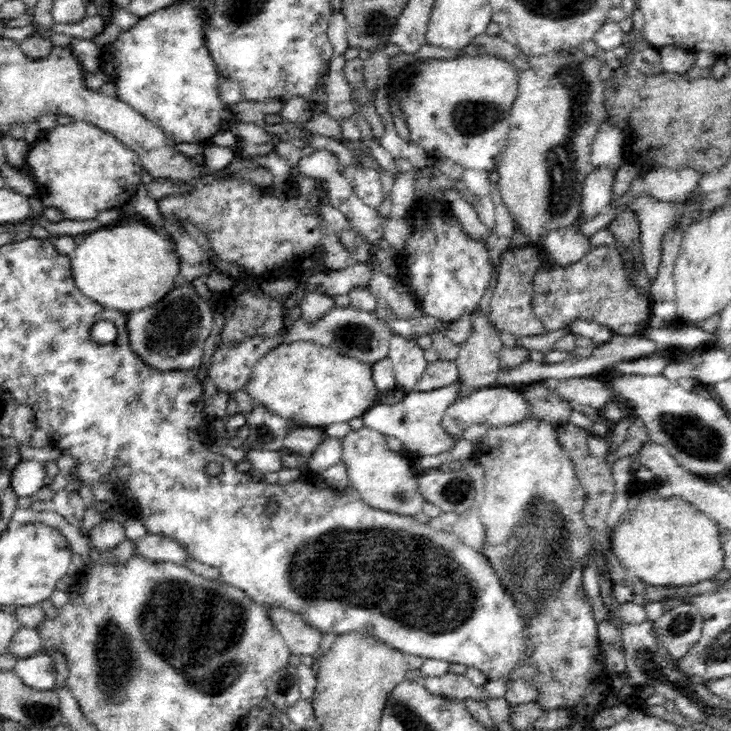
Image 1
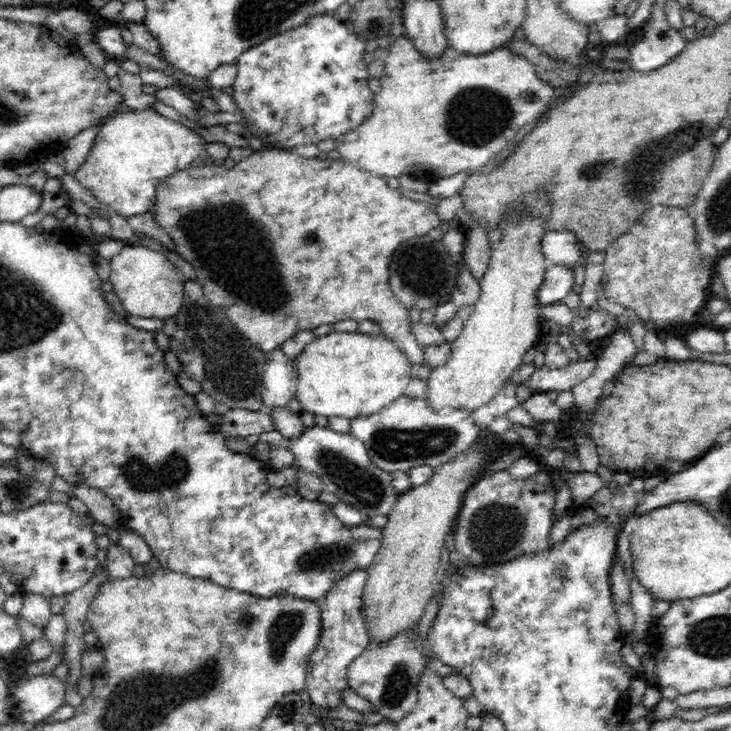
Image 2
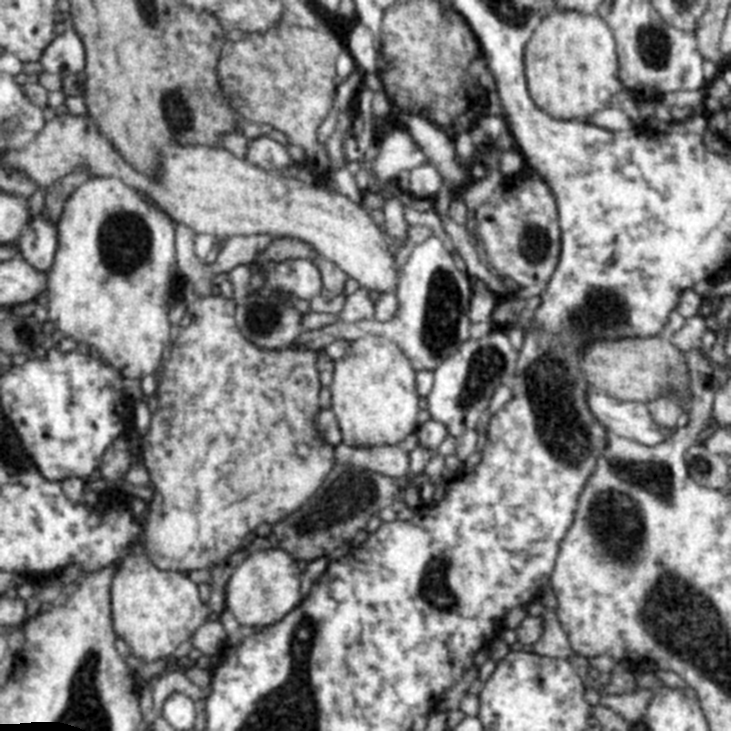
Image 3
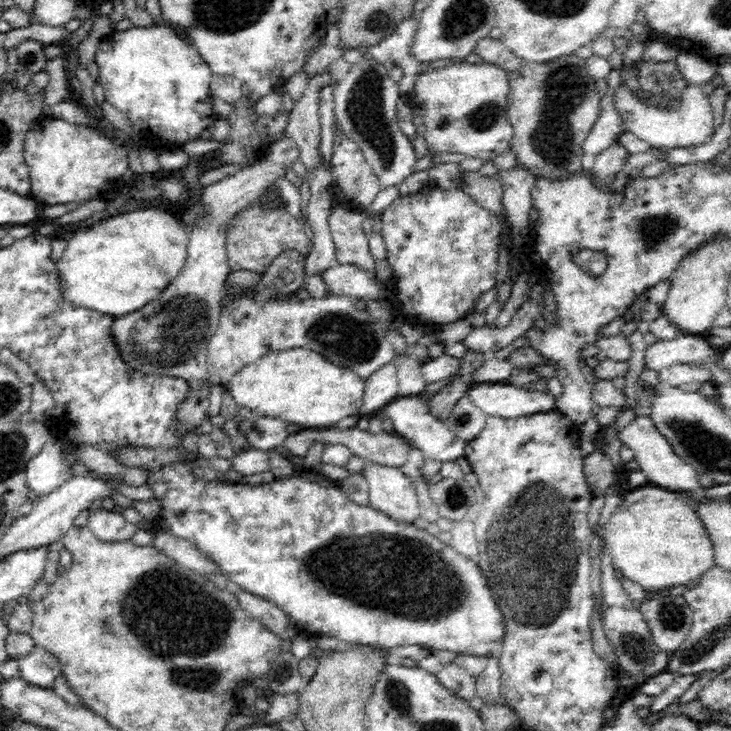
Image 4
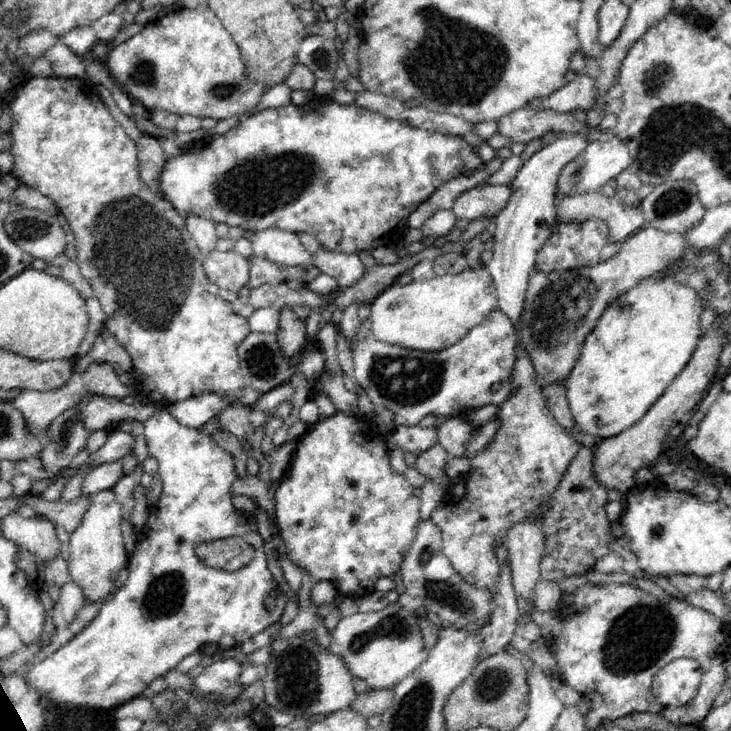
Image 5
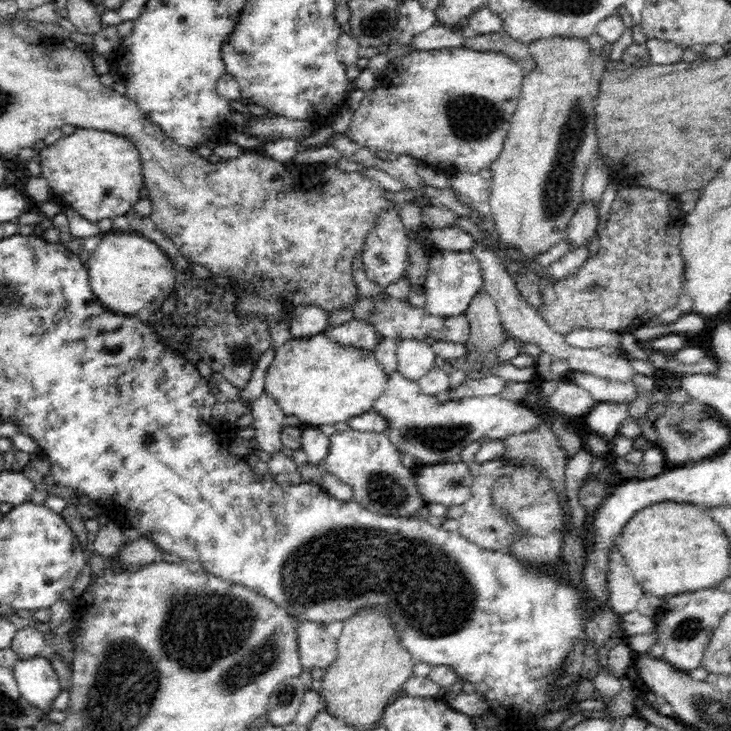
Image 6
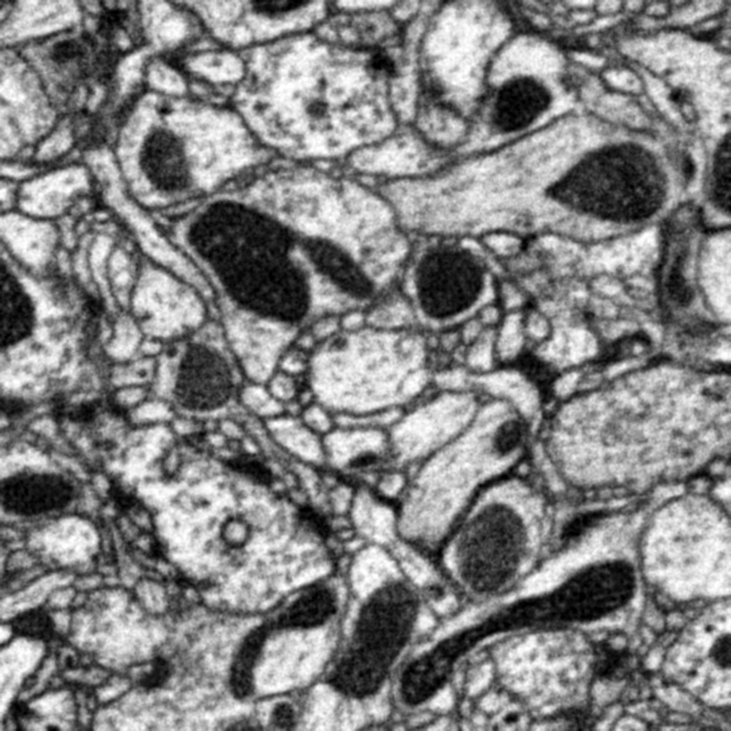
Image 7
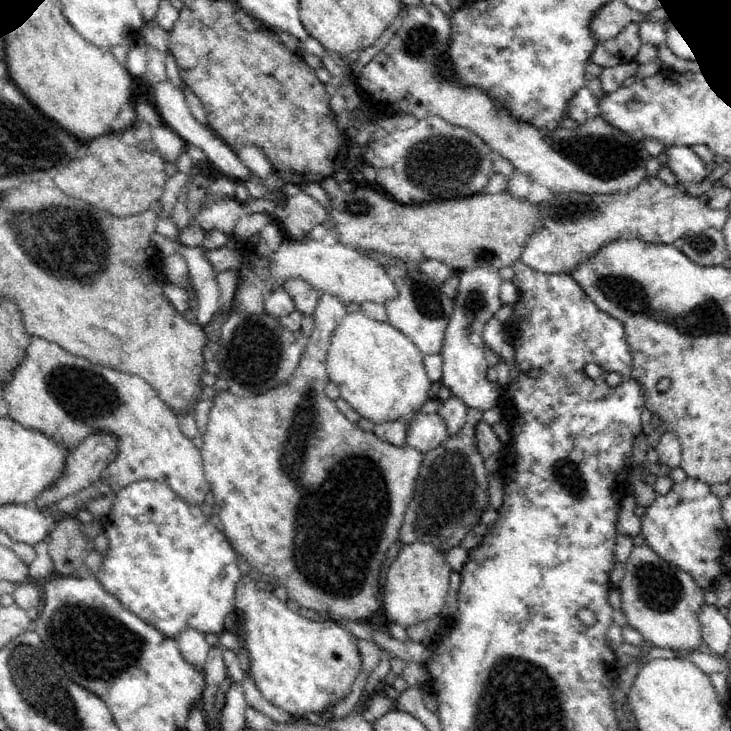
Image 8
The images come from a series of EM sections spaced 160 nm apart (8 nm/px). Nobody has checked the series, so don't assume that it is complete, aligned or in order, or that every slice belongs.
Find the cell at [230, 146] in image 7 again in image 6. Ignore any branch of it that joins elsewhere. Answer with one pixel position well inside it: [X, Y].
[100, 174]

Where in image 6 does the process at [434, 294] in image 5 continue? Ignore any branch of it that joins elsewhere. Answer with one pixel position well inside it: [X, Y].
[320, 381]

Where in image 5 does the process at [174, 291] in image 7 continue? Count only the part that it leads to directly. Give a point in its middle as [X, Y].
[644, 339]

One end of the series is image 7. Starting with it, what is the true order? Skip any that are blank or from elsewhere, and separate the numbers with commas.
7, 8, 2, 3, 6, 1, 4, 5

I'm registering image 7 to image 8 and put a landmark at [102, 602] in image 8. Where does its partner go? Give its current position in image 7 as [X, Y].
[309, 16]

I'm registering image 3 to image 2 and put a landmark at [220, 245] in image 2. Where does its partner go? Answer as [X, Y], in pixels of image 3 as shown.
[236, 503]

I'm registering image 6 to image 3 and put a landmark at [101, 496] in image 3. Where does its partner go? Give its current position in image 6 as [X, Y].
[218, 110]

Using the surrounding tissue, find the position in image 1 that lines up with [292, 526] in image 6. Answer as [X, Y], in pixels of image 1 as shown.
[292, 526]

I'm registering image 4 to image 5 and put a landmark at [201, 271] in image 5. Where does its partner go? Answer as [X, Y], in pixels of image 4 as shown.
[478, 518]

